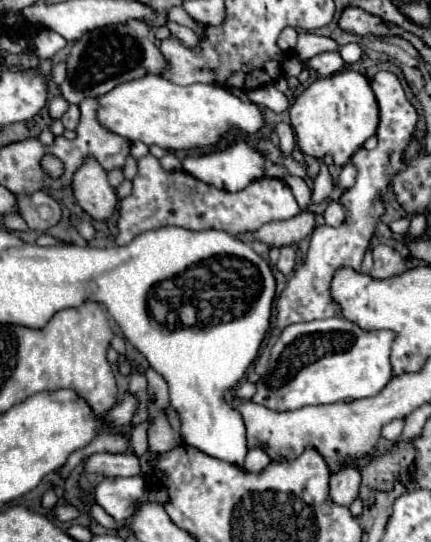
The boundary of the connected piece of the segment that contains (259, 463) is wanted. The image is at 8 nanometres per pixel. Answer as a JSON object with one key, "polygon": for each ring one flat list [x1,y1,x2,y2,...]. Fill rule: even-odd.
{"polygon":[[255,446,255,448,251,448,247,452,247,458,243,462,243,468,249,470,249,472,261,472,269,462,271,462,271,458,265,452,265,448,263,446]]}

